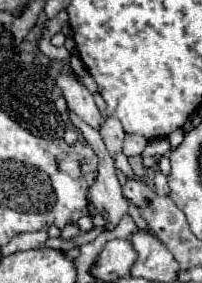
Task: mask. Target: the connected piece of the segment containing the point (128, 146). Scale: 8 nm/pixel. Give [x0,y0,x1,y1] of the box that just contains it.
[123,134,149,156]

